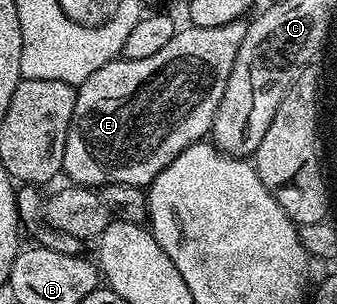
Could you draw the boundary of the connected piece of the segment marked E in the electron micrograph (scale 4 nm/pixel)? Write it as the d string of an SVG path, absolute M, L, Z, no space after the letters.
M243 19L233 21L229 25L217 25L216 27L197 27L187 25L187 28L176 30L173 41L169 45L162 47L158 53L151 54L150 57L140 59L113 59L111 62L101 65L91 74L84 83L78 84L75 93L75 108L73 117L69 125L69 133L65 141L65 157L63 158L62 174L68 175L72 184L80 187L98 189L105 185L133 185L134 187L146 188L165 169L175 160L181 152L189 149L189 145L206 140L211 133L211 126L217 113L217 105L221 105L221 97L225 93L225 85L229 85L229 73L233 69L233 61L237 57L237 49L241 49L241 41L245 41L247 23Z

